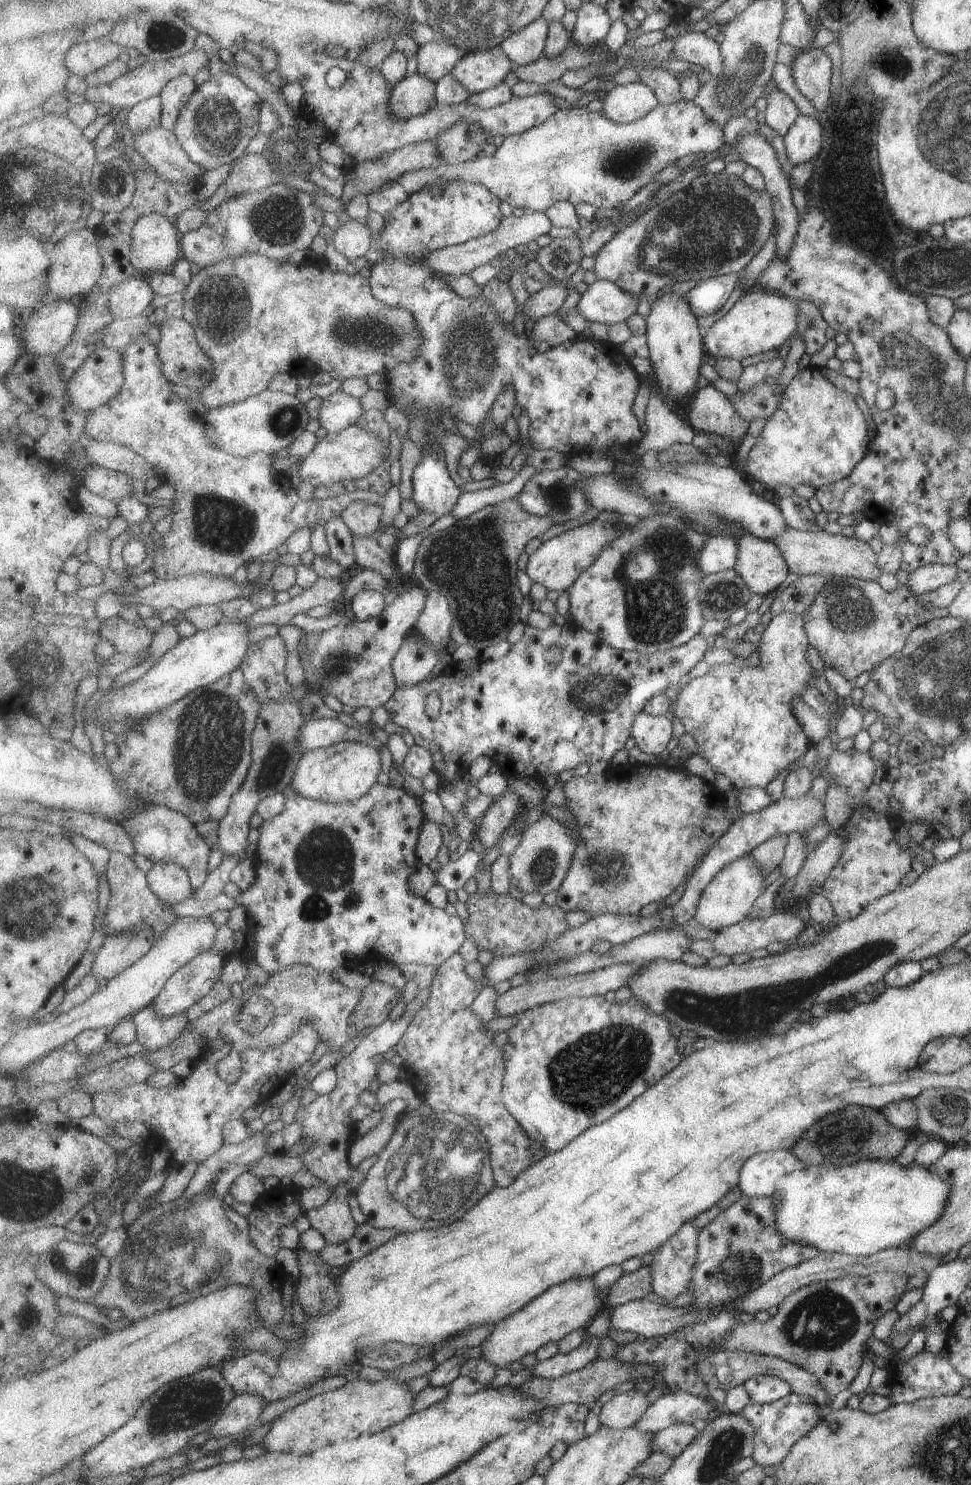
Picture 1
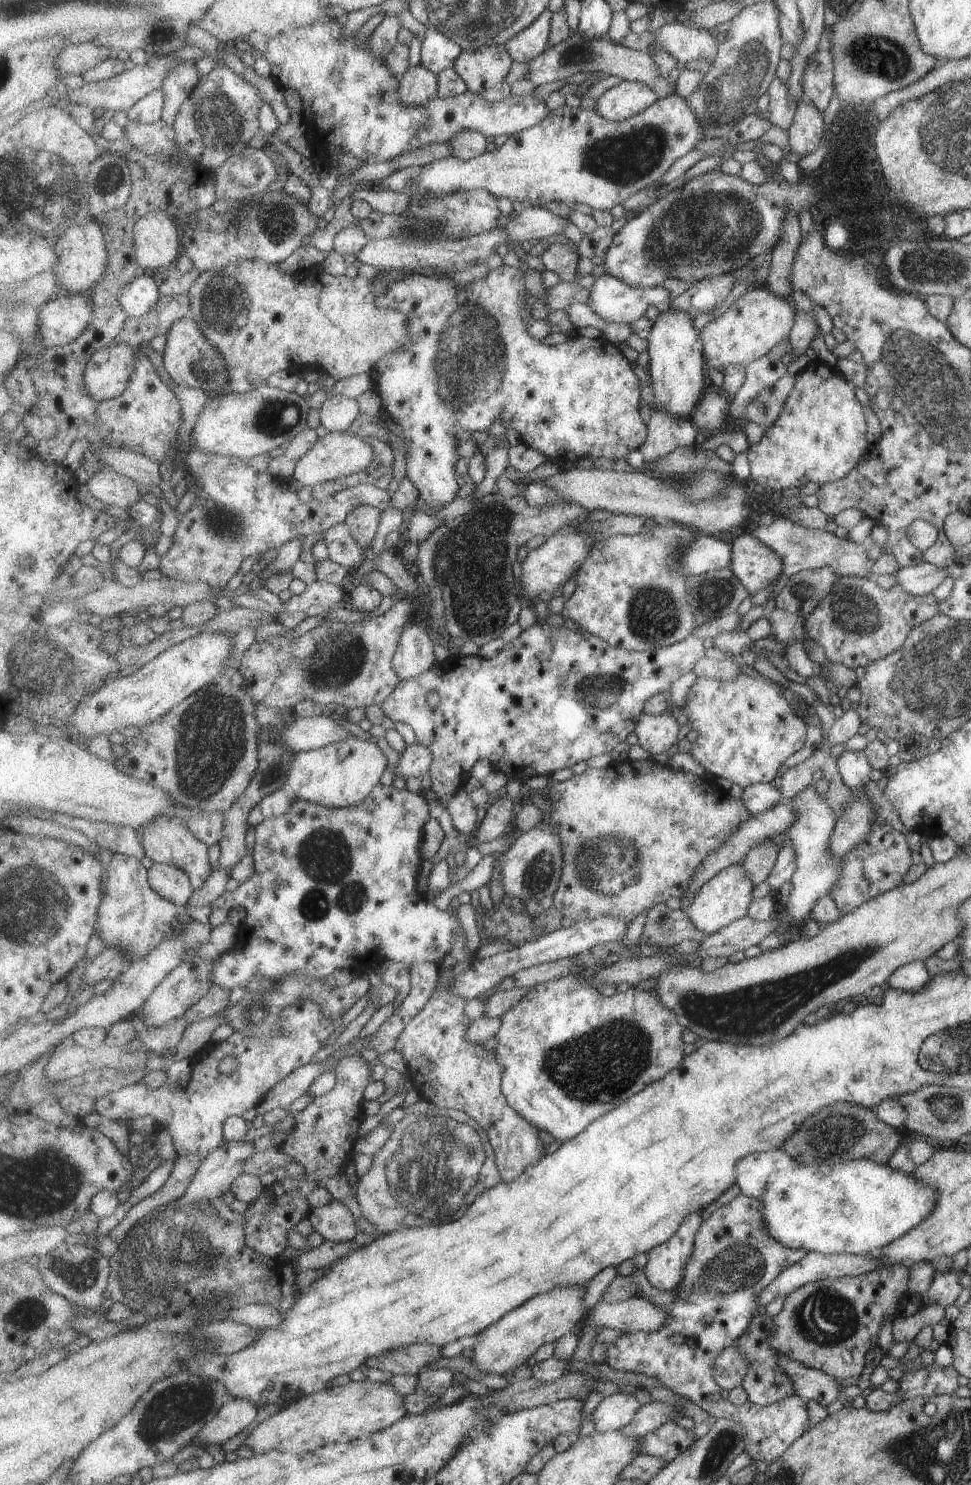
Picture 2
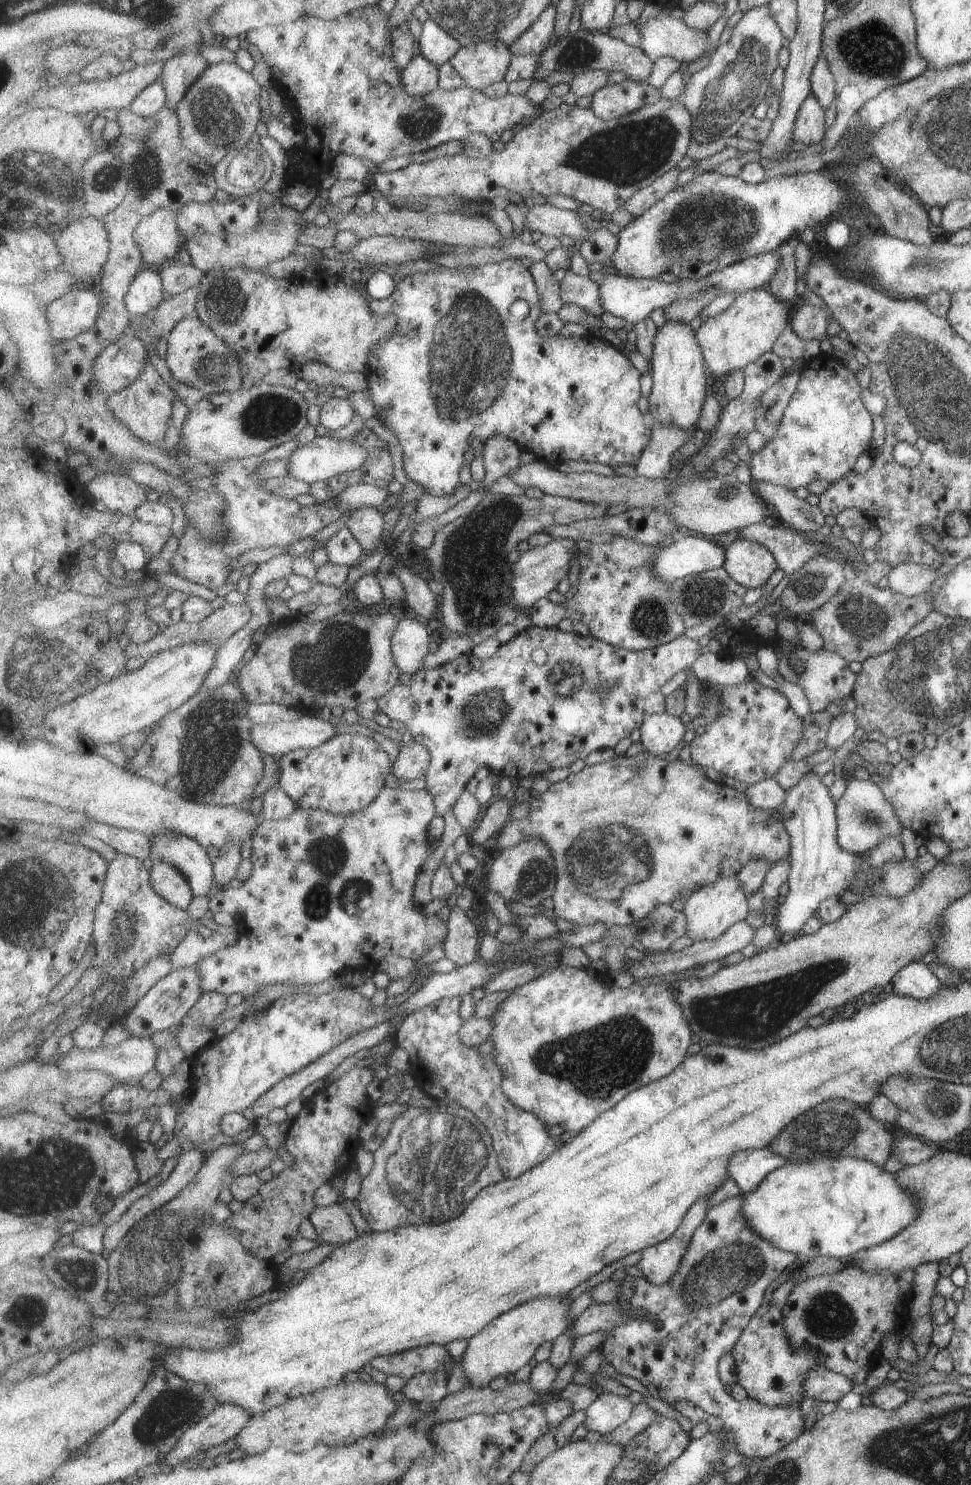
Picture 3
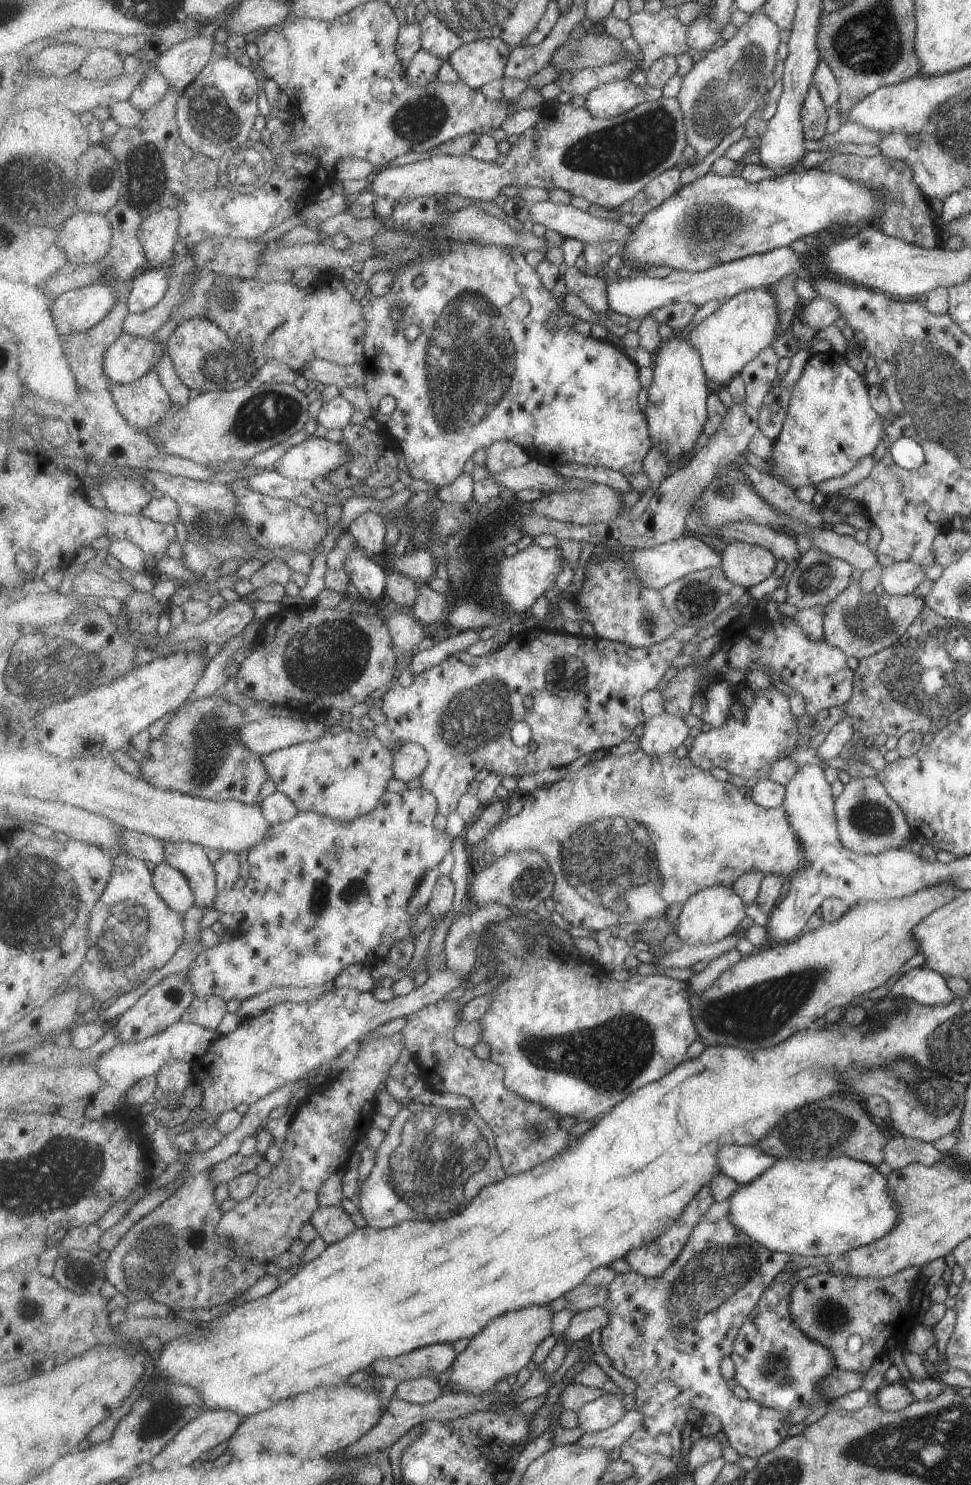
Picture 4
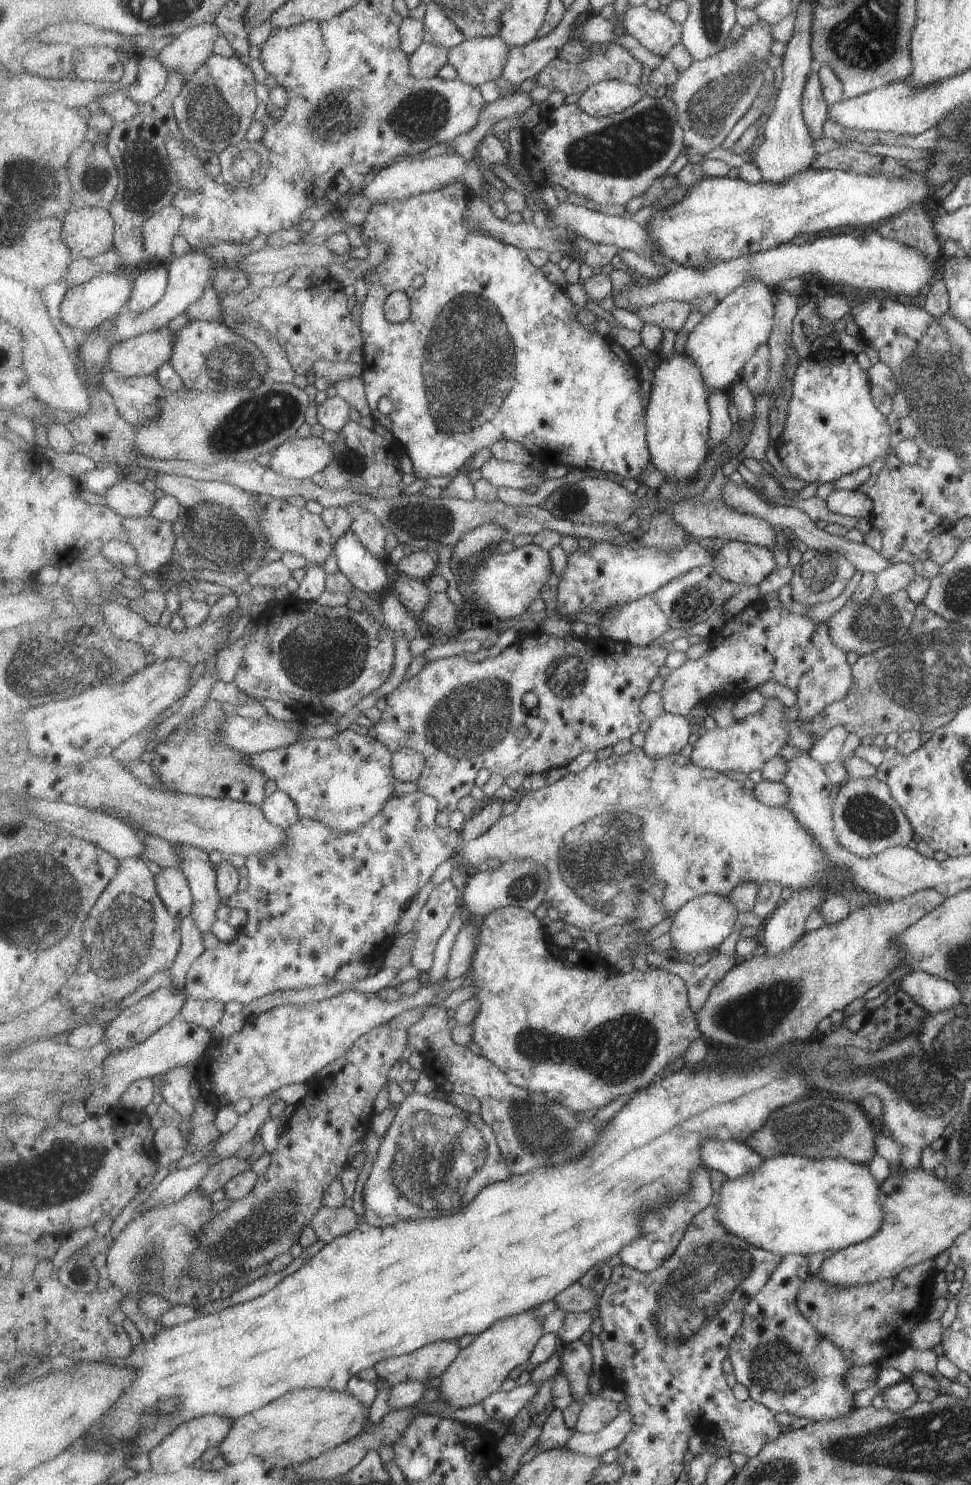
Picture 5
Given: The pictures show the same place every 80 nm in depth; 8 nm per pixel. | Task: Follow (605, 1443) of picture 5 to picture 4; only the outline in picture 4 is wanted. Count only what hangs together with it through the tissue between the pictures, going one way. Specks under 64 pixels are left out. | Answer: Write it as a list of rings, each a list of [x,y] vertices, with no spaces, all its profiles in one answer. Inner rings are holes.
[[[637,1407],[631,1408],[617,1424],[599,1432],[584,1433],[577,1443],[585,1448],[599,1447],[609,1452],[615,1448],[621,1449],[625,1442],[642,1427],[643,1423],[643,1411]]]

